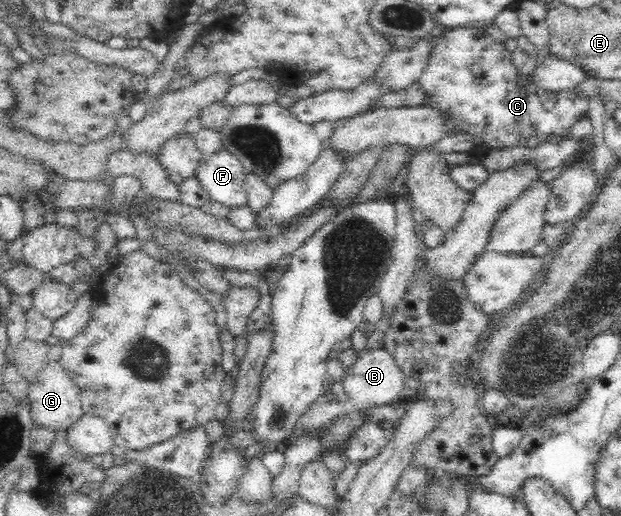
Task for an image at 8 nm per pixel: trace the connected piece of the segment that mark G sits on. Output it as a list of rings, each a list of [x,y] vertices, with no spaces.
[[[50,361],[41,374],[29,384],[27,399],[30,402],[30,413],[33,423],[53,430],[66,431],[82,417],[80,388],[73,382],[68,372],[58,361]]]

